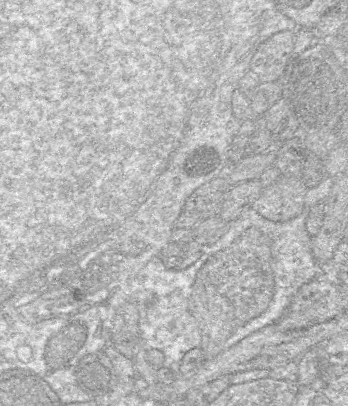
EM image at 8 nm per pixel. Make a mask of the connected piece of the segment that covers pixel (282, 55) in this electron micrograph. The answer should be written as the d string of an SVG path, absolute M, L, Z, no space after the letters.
M281 31L262 42L251 59L249 73L252 73L259 83L277 82L291 59L296 31Z

